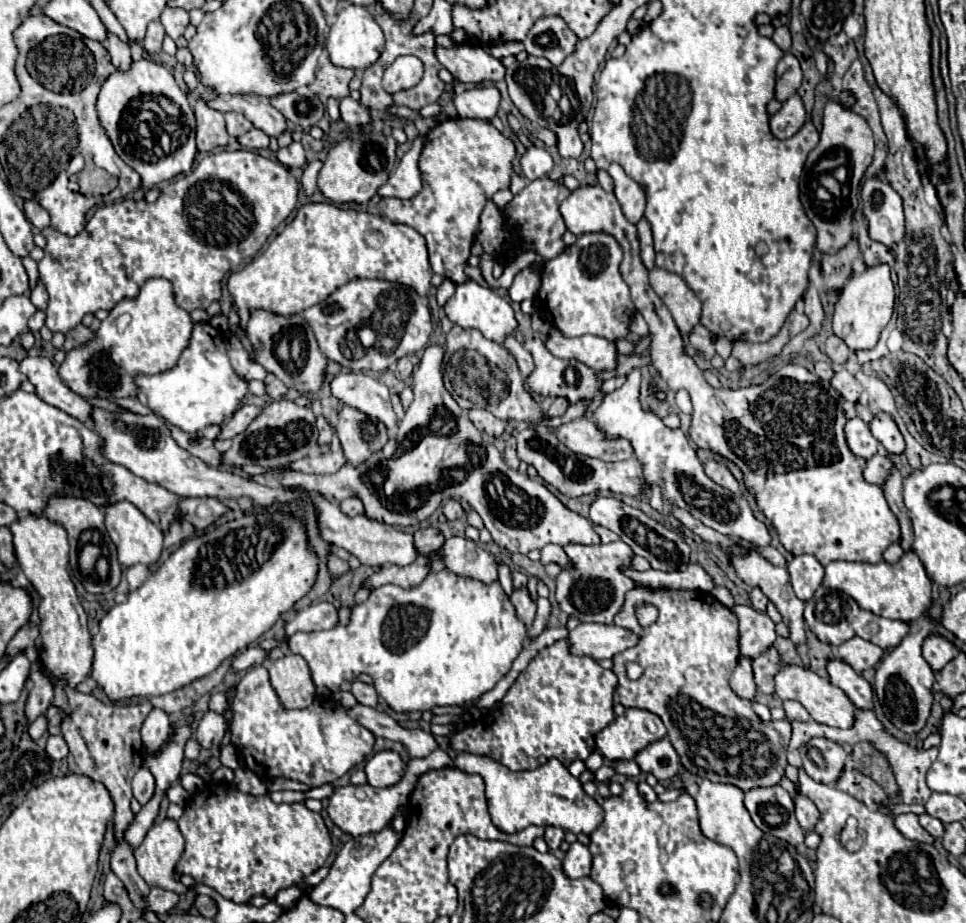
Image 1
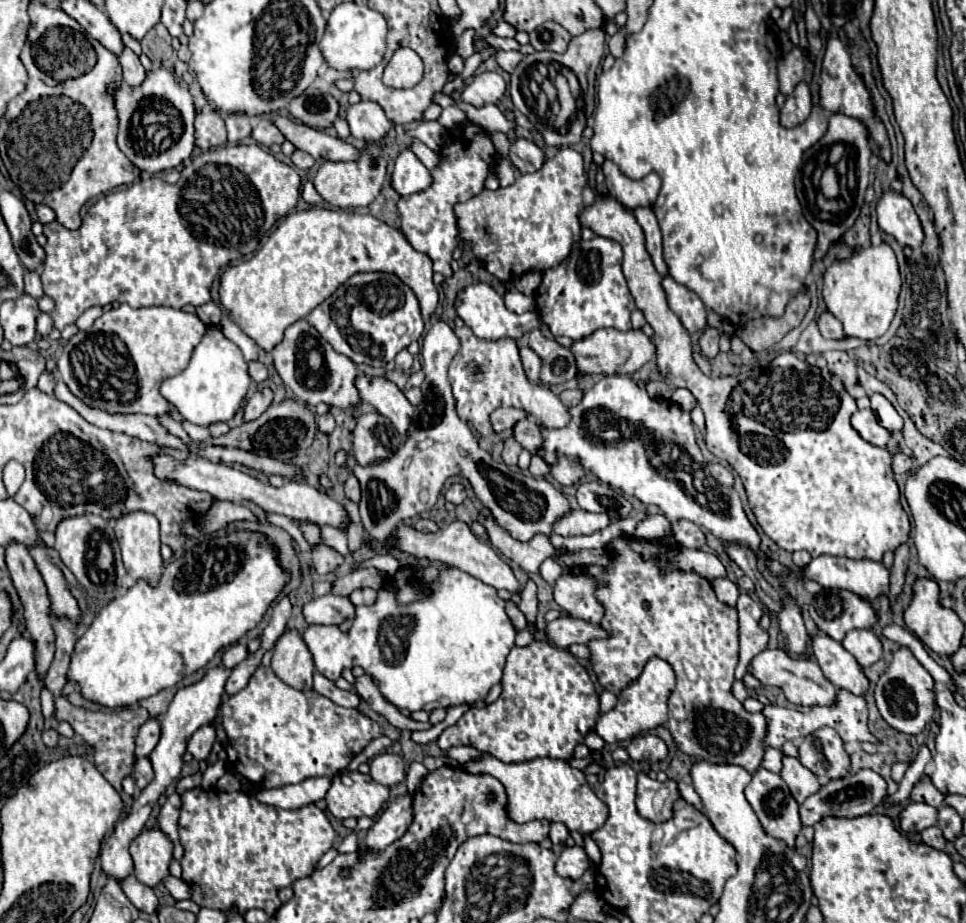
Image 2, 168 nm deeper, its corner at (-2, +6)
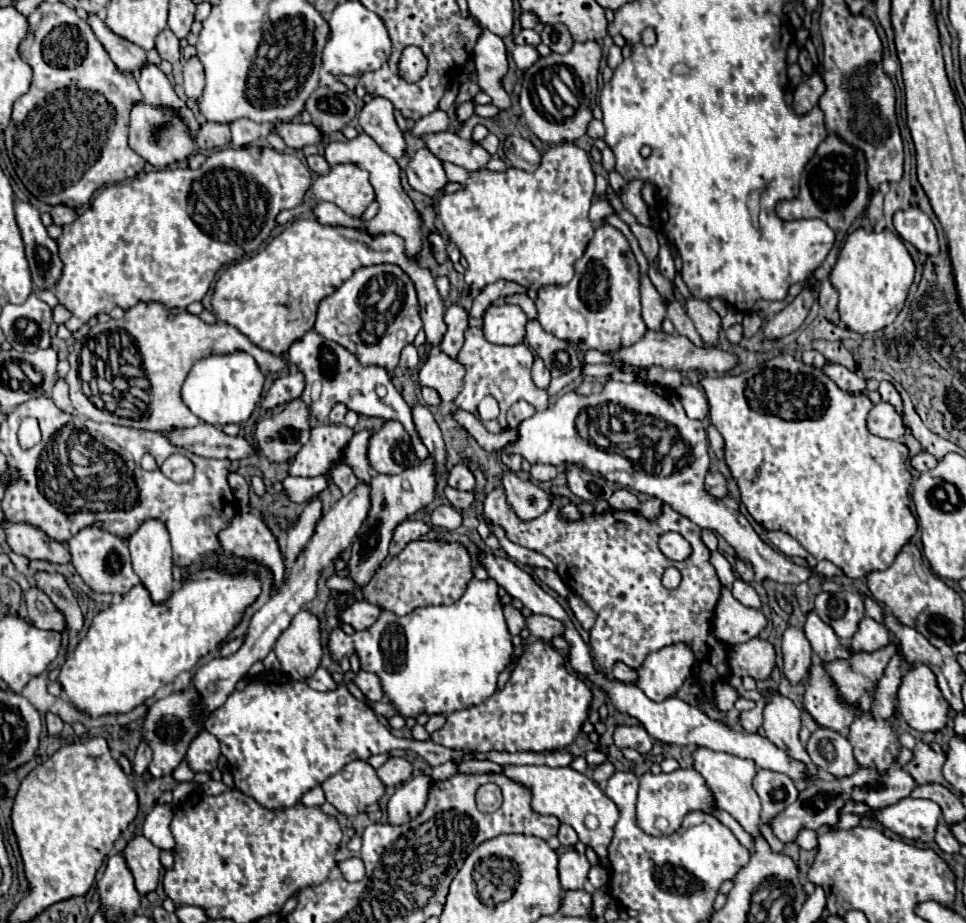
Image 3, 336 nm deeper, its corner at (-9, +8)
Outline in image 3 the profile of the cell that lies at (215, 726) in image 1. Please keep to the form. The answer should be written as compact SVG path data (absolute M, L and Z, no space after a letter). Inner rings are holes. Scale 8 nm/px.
M207 730L199 732L199 736L191 742L187 750L187 762L193 772L211 772L217 766L219 756L221 756L219 742Z

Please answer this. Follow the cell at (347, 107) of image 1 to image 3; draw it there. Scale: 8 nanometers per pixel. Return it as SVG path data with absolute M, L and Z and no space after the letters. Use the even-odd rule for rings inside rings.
M373 98L359 112L359 124L389 156L399 158L405 152L403 132L399 130L393 114L393 104L387 98Z

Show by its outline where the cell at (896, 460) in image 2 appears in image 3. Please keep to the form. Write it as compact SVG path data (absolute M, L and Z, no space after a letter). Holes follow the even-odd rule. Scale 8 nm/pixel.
M919 452L919 454L915 454L915 456L911 458L911 466L913 466L915 470L919 470L919 472L931 470L931 468L935 468L935 464L937 464L937 460L935 460L929 452Z

